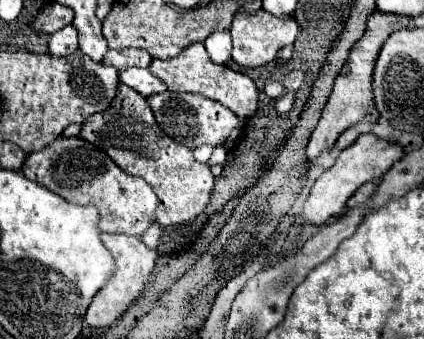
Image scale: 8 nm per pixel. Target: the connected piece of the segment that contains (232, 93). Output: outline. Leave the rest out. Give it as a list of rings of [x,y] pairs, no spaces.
[[[192,43],[188,45],[188,49],[184,49],[182,53],[178,53],[172,59],[152,59],[150,63],[150,71],[152,75],[156,75],[170,91],[186,91],[186,93],[200,93],[208,99],[214,99],[218,103],[222,103],[224,107],[228,107],[230,111],[234,111],[236,117],[246,119],[252,117],[256,113],[256,105],[258,105],[258,89],[254,85],[254,81],[238,71],[232,71],[226,65],[216,65],[210,61],[204,43]]]

